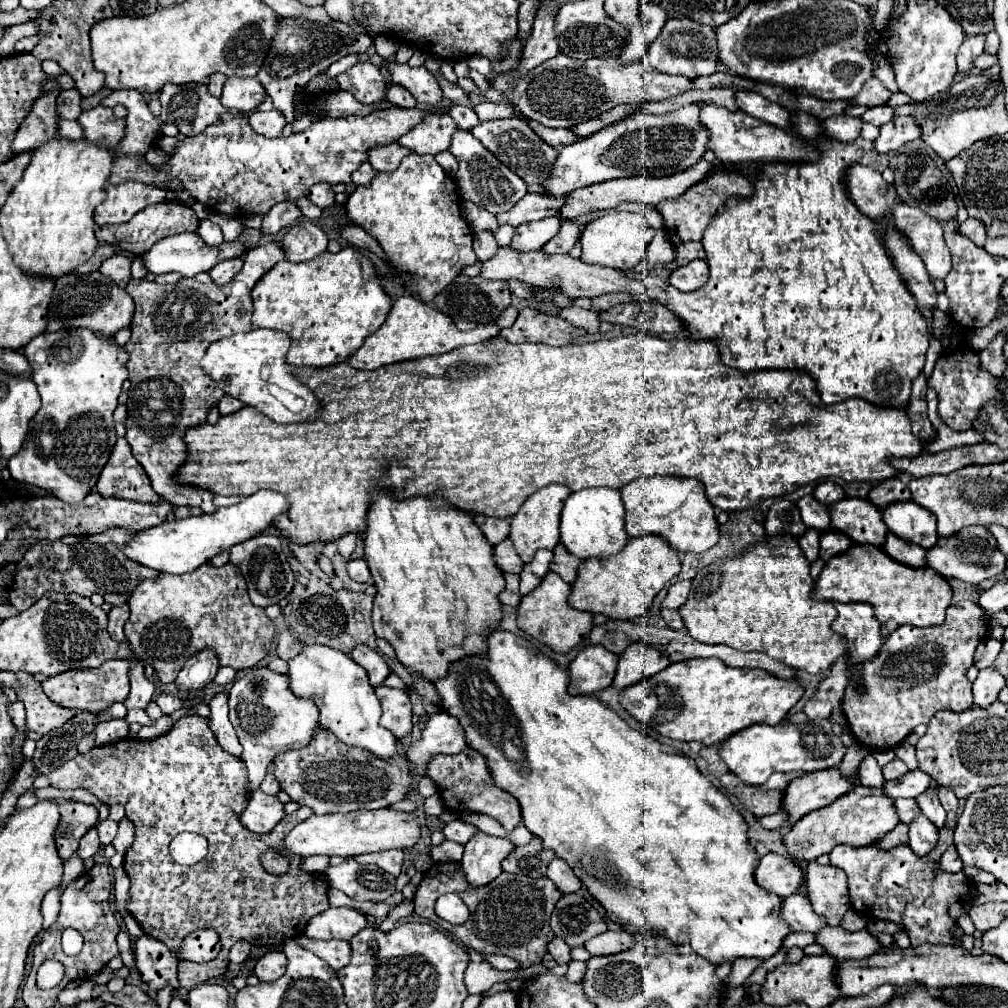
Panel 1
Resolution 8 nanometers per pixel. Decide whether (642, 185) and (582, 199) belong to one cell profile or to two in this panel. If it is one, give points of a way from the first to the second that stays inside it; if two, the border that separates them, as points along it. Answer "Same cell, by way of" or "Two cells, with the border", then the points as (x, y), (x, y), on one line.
Same cell, by way of (612, 191)

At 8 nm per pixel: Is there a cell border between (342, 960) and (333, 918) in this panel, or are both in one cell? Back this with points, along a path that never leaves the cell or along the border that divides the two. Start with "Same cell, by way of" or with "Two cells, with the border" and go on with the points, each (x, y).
Two cells, with the border (305, 933), (307, 936), (309, 936), (309, 938), (314, 938), (315, 940), (325, 941), (339, 939), (350, 941)

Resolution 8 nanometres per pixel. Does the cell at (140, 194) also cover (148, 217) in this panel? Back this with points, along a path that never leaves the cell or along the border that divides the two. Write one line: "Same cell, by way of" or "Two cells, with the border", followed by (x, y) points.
Two cells, with the border (95, 226), (103, 227), (113, 224), (124, 224), (129, 222), (137, 212), (153, 204), (179, 201), (191, 206)

